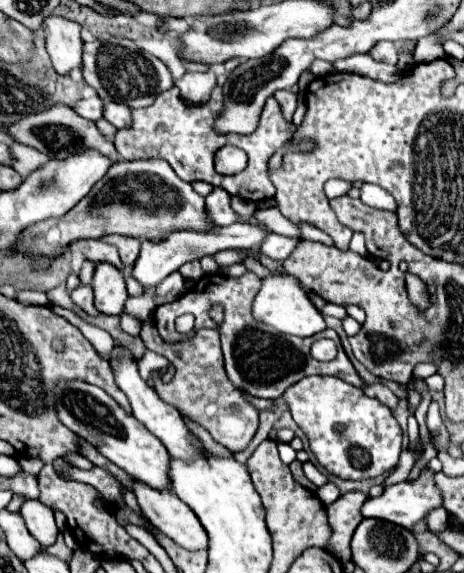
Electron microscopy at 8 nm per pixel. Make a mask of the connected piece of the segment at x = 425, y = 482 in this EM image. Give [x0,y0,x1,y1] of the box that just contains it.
[362,466,442,530]

